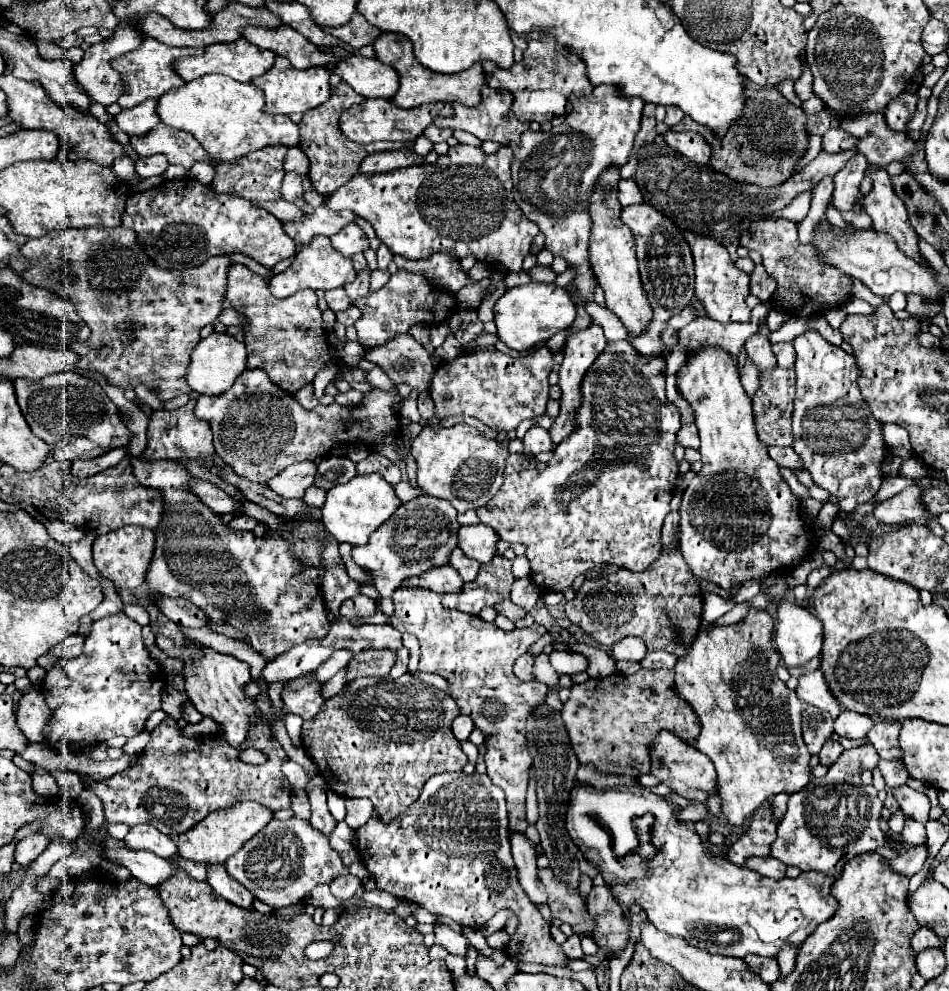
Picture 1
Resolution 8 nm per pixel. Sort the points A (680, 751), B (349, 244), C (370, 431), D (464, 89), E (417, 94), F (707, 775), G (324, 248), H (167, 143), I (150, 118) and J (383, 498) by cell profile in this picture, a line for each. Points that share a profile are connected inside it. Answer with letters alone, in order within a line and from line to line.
A F
B
C
D E
G
H
I
J

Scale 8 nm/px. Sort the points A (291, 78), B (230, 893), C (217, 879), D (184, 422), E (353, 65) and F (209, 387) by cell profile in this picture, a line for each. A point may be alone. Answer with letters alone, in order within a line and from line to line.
A
B C
D
E
F

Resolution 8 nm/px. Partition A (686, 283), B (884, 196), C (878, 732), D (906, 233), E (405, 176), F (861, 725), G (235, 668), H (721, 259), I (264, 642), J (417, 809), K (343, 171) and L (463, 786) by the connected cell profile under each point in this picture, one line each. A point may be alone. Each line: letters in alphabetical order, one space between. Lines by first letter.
A
B D
C
E
F
G
H
I
J L
K

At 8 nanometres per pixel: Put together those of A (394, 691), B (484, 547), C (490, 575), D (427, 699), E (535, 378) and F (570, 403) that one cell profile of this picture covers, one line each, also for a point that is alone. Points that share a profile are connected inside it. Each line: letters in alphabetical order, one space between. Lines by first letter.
A D
B
C
E
F

